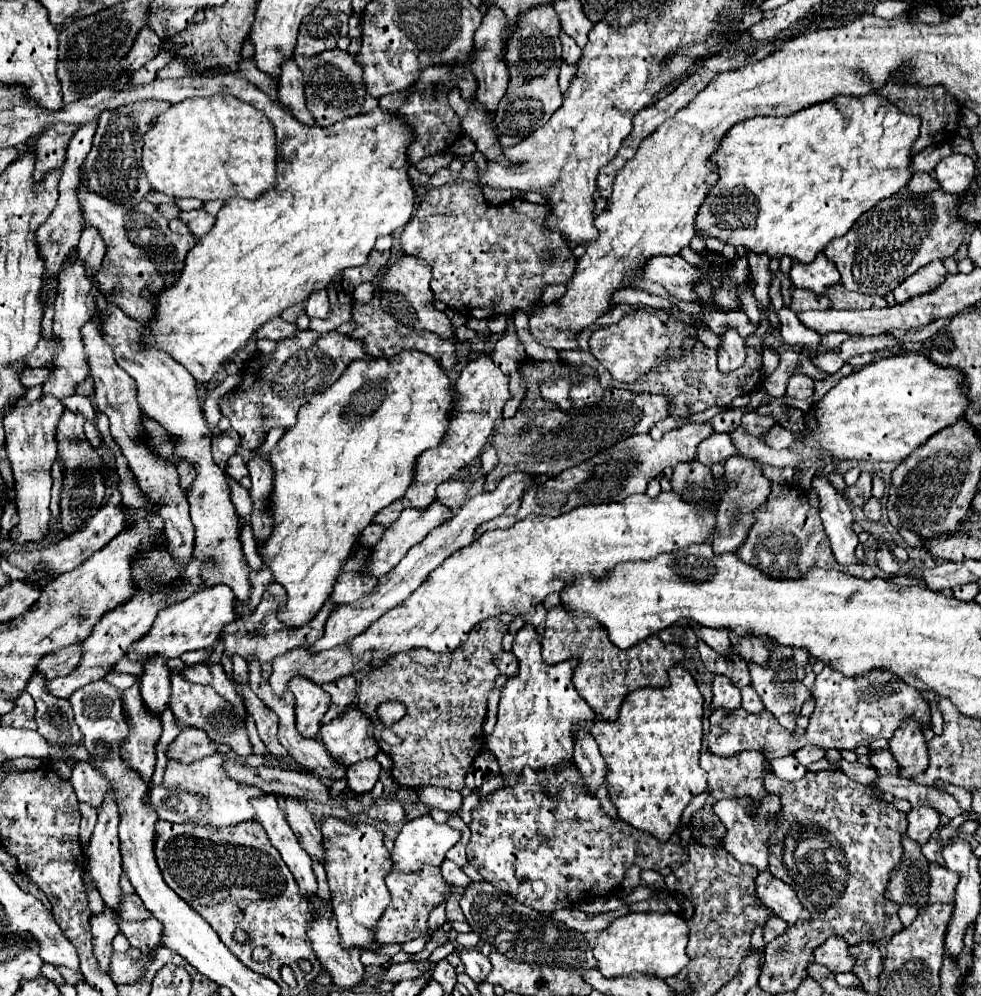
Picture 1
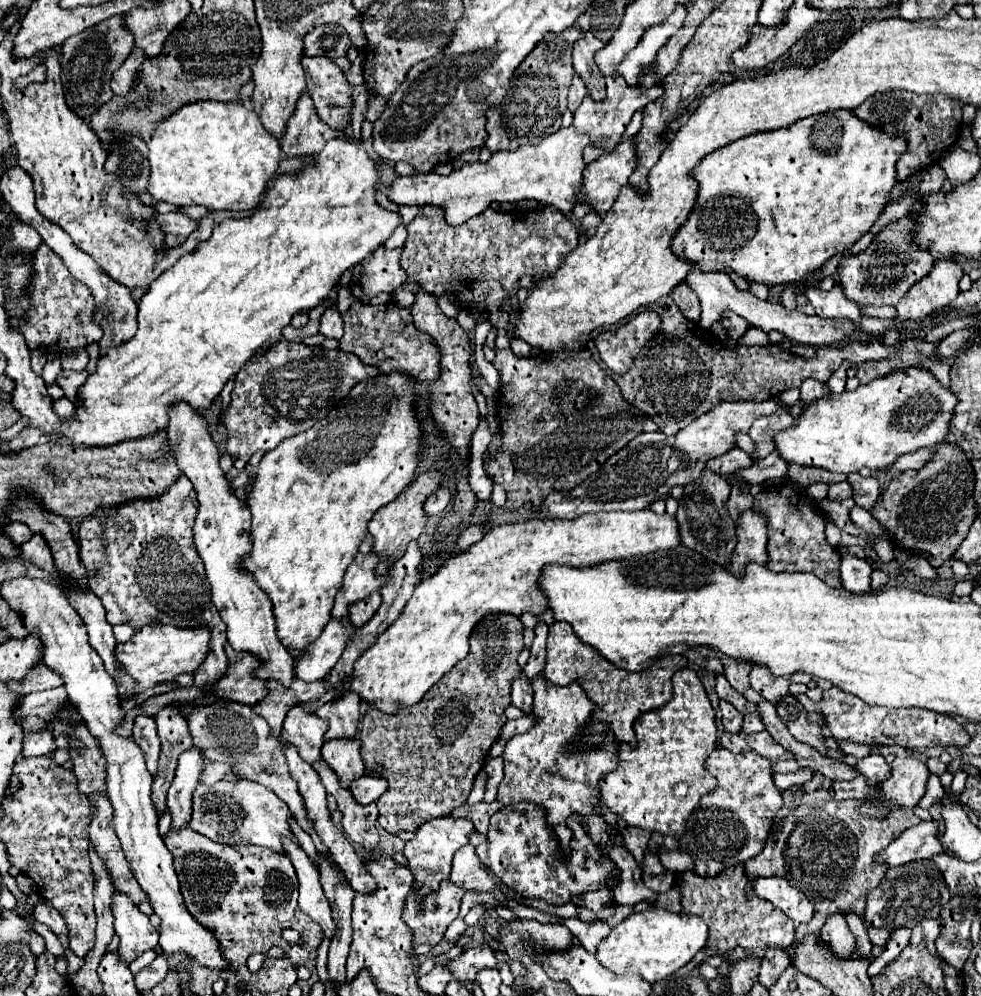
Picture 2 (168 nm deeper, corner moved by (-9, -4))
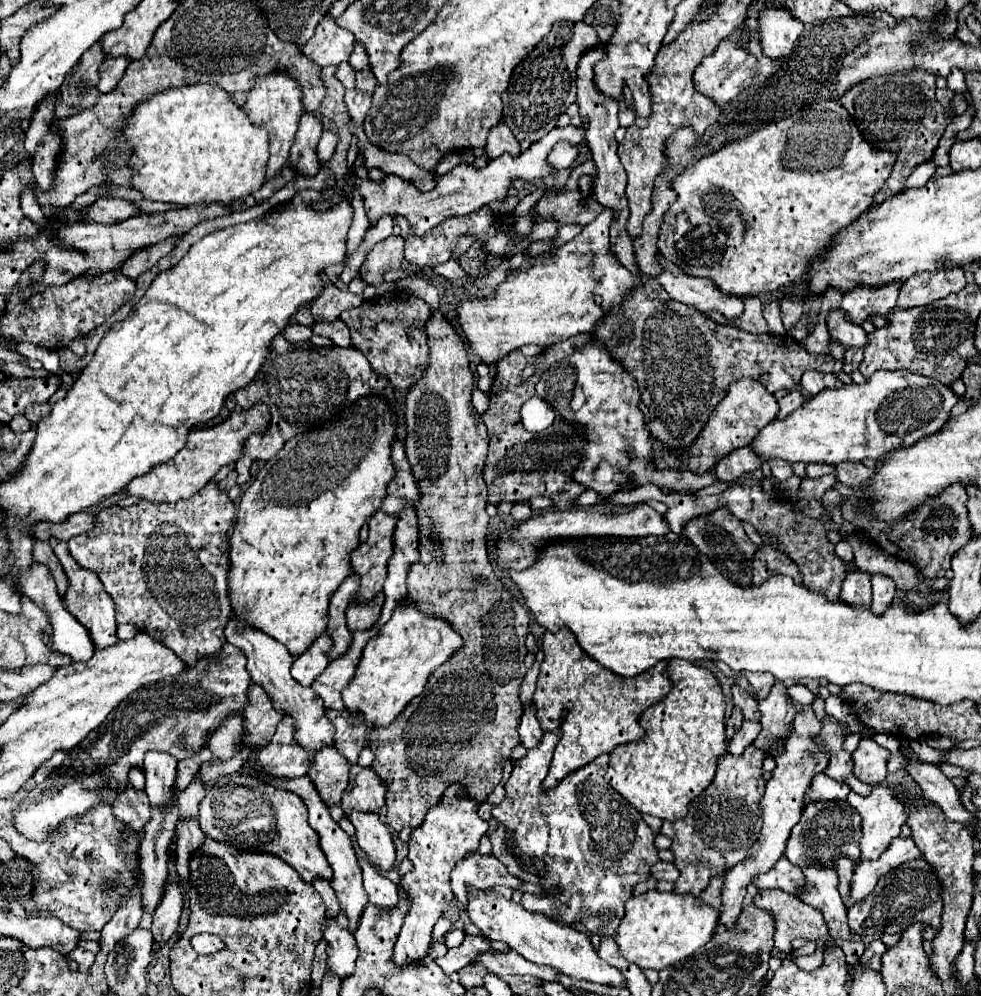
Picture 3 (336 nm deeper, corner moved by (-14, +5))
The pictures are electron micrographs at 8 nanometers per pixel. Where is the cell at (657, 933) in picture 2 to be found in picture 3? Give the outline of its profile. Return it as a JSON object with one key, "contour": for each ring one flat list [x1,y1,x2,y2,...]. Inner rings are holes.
{"contour":[[647,891,633,895,625,905,625,917,617,929,617,945,627,957,641,969,661,971,663,967,689,957,703,947,715,933,719,911,695,895,677,895]]}

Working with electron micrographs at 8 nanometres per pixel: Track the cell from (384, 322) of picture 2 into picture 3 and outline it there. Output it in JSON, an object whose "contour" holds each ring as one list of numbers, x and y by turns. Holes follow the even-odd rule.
{"contour":[[403,291,387,293,363,303,359,309,341,313,341,319,351,331,353,347,359,349,379,377,387,377,397,389,409,389,425,371,429,359,425,323,431,317,429,305]]}

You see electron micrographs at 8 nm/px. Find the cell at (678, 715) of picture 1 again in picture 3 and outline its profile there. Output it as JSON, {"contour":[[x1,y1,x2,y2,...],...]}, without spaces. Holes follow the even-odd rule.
{"contour":[[679,659,669,661,667,675,673,683,671,693,639,715,639,723,645,729,645,737,635,743,619,745,611,751,605,779,639,813,677,821,687,815,689,801,695,799,703,789,707,789,707,785,711,785,715,771,717,771,717,761,719,757,723,757,727,749,725,723,723,723,725,721,725,695,721,691,719,681,713,677,713,673,709,673,705,667,699,667,691,661,679,661]]}

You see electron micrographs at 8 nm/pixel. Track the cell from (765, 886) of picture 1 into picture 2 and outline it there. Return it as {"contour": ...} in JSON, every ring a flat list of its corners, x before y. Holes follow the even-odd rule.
{"contour":[[758,878,754,892,758,898,764,898,772,902,778,910,782,910,788,918,792,918,796,924,810,922,814,916,812,902,792,888,784,878]]}

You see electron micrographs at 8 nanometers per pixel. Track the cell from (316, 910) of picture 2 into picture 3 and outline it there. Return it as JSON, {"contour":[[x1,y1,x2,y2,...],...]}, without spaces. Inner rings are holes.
{"contour":[[331,919,323,937,327,941,327,973,339,979,351,977,351,973,355,973,355,959,359,953,353,933,341,929,335,919]]}

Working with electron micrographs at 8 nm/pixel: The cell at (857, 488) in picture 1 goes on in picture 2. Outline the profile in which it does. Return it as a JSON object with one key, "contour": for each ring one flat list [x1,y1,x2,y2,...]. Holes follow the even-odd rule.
{"contour":[[838,482,838,484,832,484,832,486,830,486,830,490,828,490,828,498,832,498,832,500,852,498,850,482]]}

